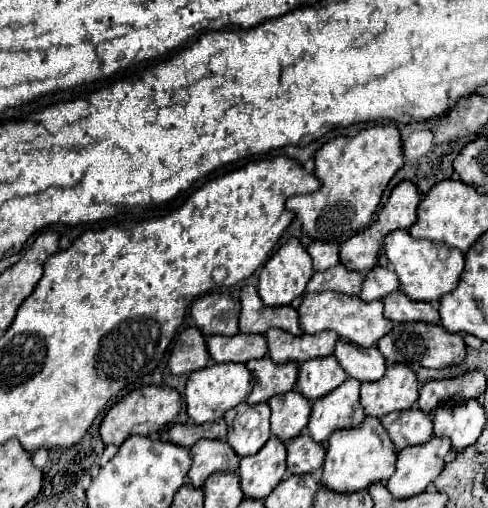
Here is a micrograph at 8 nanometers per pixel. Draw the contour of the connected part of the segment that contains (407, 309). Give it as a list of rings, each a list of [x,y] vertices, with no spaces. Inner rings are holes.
[[[394,291],[388,297],[382,299],[384,313],[394,323],[406,323],[406,321],[426,321],[426,323],[440,323],[438,303],[418,303],[410,301],[408,295],[402,291]]]

